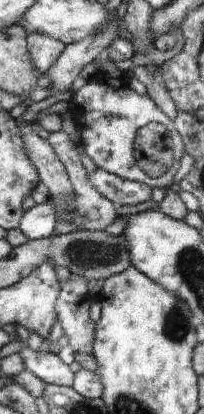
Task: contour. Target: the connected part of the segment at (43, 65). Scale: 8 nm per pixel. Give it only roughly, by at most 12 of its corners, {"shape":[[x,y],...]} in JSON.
{"shape":[[44,33],[27,35],[34,69],[45,75],[65,44]]}

